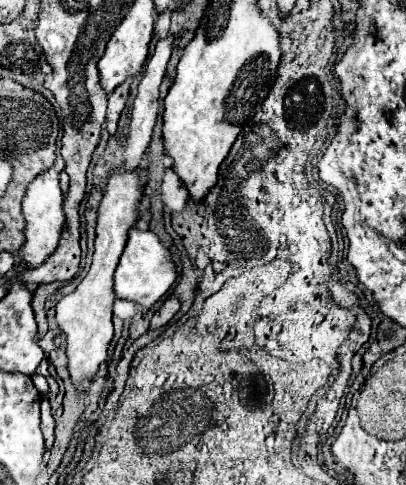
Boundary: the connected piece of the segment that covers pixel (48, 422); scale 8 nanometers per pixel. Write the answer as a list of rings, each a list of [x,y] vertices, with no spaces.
[[[42,400],[42,434],[44,434],[44,450],[50,450],[54,442],[54,418],[50,414],[48,400]]]

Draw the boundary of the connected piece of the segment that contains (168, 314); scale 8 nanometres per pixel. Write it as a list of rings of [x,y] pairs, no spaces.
[[[174,296],[166,298],[166,300],[164,300],[164,304],[162,304],[162,306],[156,310],[156,314],[152,316],[150,330],[158,330],[158,328],[162,328],[164,324],[168,324],[168,322],[172,320],[172,316],[178,312],[178,308],[180,308],[178,298],[174,298]]]

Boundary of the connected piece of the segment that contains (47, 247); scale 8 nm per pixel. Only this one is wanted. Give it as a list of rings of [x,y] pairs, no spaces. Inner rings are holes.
[[[48,170],[44,174],[40,174],[36,180],[32,180],[32,184],[26,188],[24,198],[22,198],[22,214],[26,220],[24,226],[24,244],[18,250],[18,268],[20,270],[30,270],[30,268],[38,268],[58,246],[60,240],[60,230],[64,228],[66,216],[62,212],[62,190],[58,186],[58,176]]]

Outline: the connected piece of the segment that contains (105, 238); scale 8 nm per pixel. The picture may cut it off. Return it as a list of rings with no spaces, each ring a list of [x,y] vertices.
[[[118,168],[110,174],[104,198],[98,208],[98,226],[96,226],[96,250],[92,258],[90,272],[78,284],[78,288],[64,296],[56,306],[56,322],[66,334],[66,354],[68,354],[68,370],[76,388],[84,392],[90,386],[90,380],[96,378],[98,366],[108,356],[108,344],[114,336],[112,326],[112,302],[114,302],[114,270],[118,266],[118,258],[124,250],[126,236],[130,226],[134,226],[138,218],[138,204],[142,192],[138,188],[138,170],[124,172]]]

